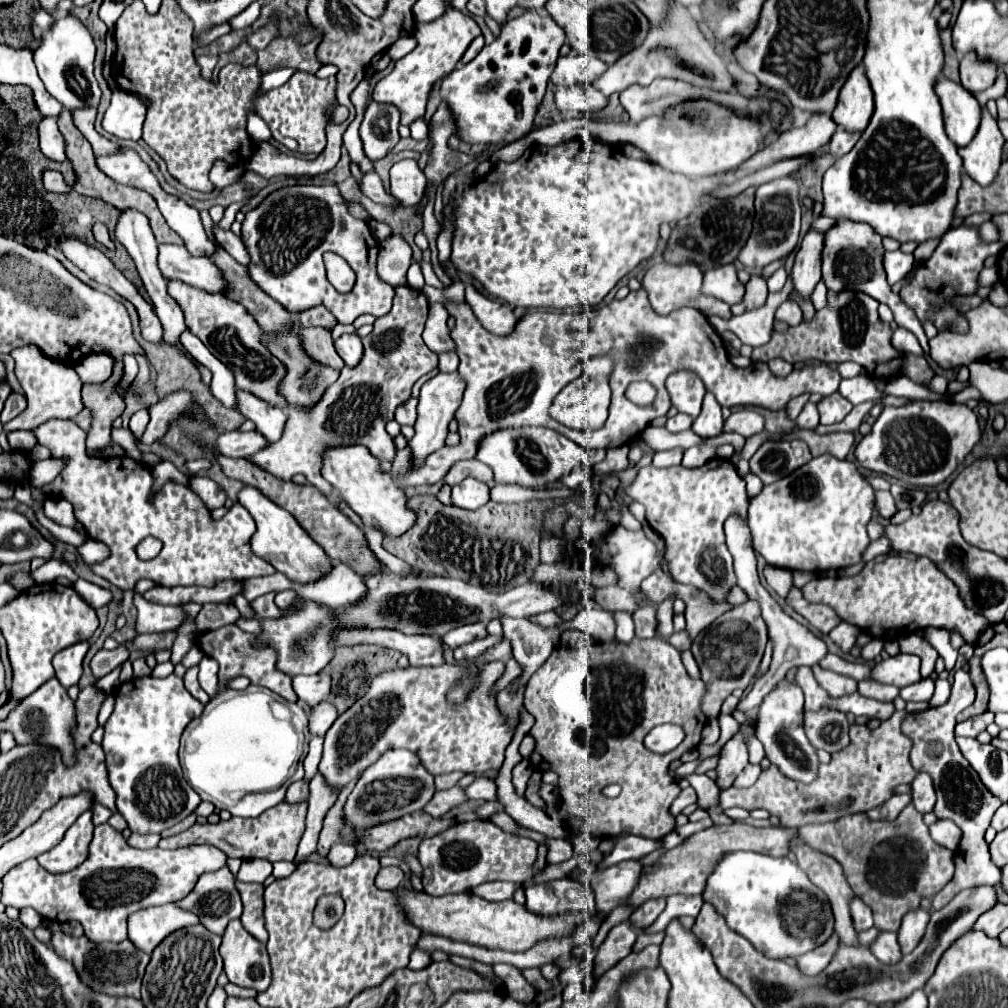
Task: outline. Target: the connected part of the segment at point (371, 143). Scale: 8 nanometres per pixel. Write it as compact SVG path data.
M370 102L360 124L360 138L364 142L366 156L374 162L384 158L400 140L400 108L394 104L378 104Z

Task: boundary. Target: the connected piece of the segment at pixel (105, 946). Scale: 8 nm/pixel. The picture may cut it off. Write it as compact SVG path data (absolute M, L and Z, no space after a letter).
M52 922L50 930L54 934L50 946L60 956L64 956L66 960L70 960L76 966L76 972L80 974L84 984L88 984L96 992L106 992L106 994L112 994L112 996L140 998L140 984L142 984L144 970L150 962L150 954L136 948L130 940L124 940L124 942L118 942L118 944L110 944L110 942L94 944L94 942L86 940L86 936L82 936L82 938L66 936L66 934L60 932L58 922Z

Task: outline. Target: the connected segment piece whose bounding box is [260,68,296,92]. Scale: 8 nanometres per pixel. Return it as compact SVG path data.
M280 68L280 70L272 70L272 72L266 72L262 76L262 86L260 86L260 92L268 92L272 88L278 88L282 86L284 82L290 80L290 76L294 74L296 70L294 68Z

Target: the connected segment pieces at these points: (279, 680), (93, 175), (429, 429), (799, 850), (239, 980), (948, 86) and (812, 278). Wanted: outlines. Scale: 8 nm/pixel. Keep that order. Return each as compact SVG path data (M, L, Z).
M222 626L222 628L206 632L206 634L202 634L198 638L200 650L220 664L220 692L226 690L226 682L230 678L246 676L246 678L252 680L252 684L264 686L264 688L268 688L272 692L278 692L288 702L296 702L298 698L296 698L296 694L292 690L290 678L284 676L282 672L278 672L276 666L274 666L276 664L276 652L272 648L254 648L252 640L254 640L254 636L248 634L248 632L242 632L238 626Z
M62 110L60 116L58 116L58 128L60 128L60 134L64 136L64 144L66 144L66 156L68 160L72 162L72 168L76 172L76 184L72 186L72 190L76 190L78 194L82 196L90 196L90 198L100 198L112 206L116 206L118 210L126 210L126 208L134 208L138 212L144 212L150 220L150 226L152 226L152 232L156 236L156 240L160 244L182 244L182 238L166 224L164 216L160 214L154 198L150 198L150 194L146 194L144 190L138 190L138 188L132 188L132 186L122 186L118 182L114 182L112 178L108 178L104 172L100 172L100 168L96 166L94 162L94 152L90 148L90 142L78 132L78 128L72 124L72 114Z
M438 372L434 378L430 378L420 392L420 404L418 404L418 420L416 420L416 436L408 442L408 448L412 450L412 462L414 468L420 468L426 460L428 454L436 452L438 448L444 446L446 434L448 434L448 424L454 418L454 412L458 410L460 402L462 402L462 394L464 394L464 382L460 380L458 372Z
M800 840L796 842L798 846L794 848L794 858L798 866L806 872L806 876L810 876L810 882L822 888L822 892L826 892L834 912L834 932L838 934L840 942L850 946L858 944L856 930L852 926L852 918L848 912L848 900L852 898L852 890L844 878L842 866L834 858L812 850Z
M232 920L222 936L220 954L228 980L242 988L264 992L270 984L270 960L266 946L244 930L240 920Z
M942 76L938 84L934 84L934 90L938 92L942 104L946 134L950 136L950 140L954 140L956 146L966 146L980 126L978 100L970 92L966 92L966 88L948 80L946 76Z
M808 232L796 254L792 268L794 290L802 296L810 296L814 286L820 282L820 252L826 240L826 232Z

